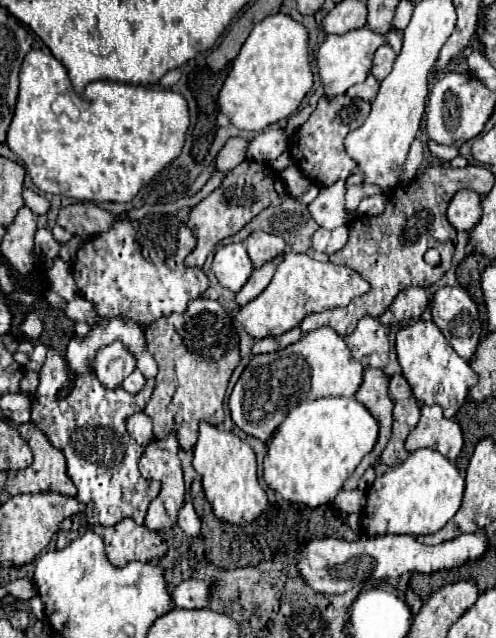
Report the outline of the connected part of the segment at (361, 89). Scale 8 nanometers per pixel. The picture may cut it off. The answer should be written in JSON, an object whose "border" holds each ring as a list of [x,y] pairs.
{"border":[[[368,73],[366,81],[364,81],[364,83],[358,83],[358,85],[352,85],[352,87],[346,91],[346,95],[352,97],[352,99],[372,101],[372,99],[376,97],[376,93],[378,93],[378,87],[380,87],[380,85],[378,85],[378,81],[374,79],[374,75]]]}

